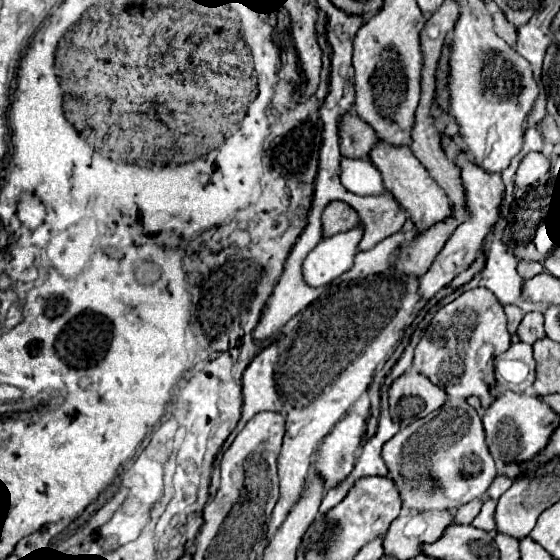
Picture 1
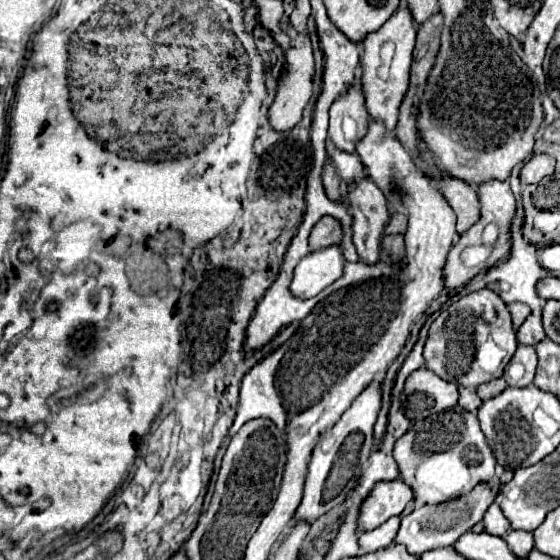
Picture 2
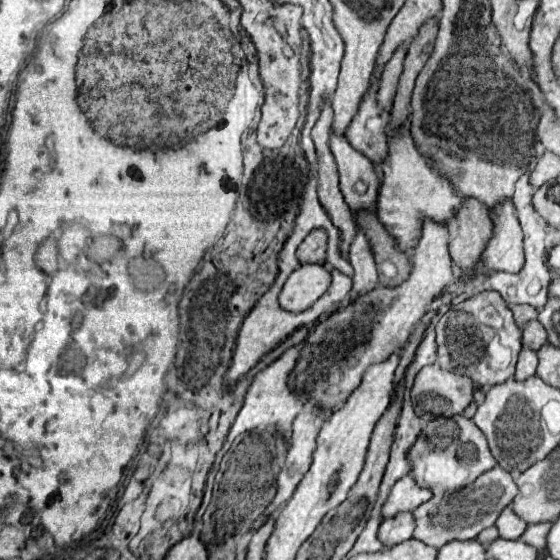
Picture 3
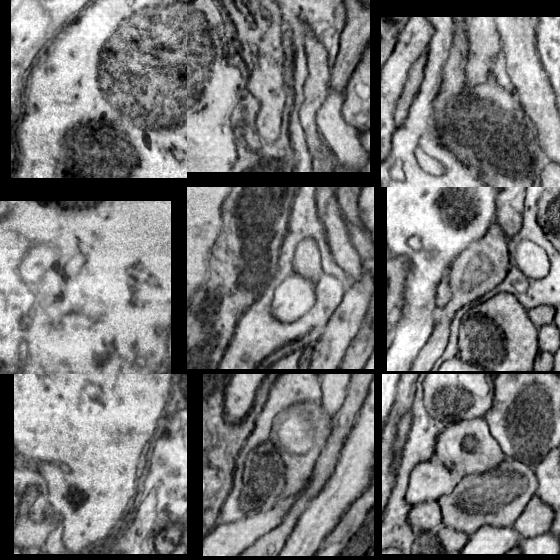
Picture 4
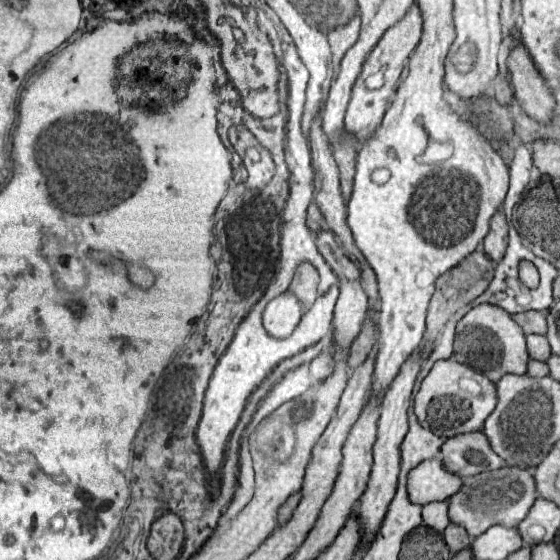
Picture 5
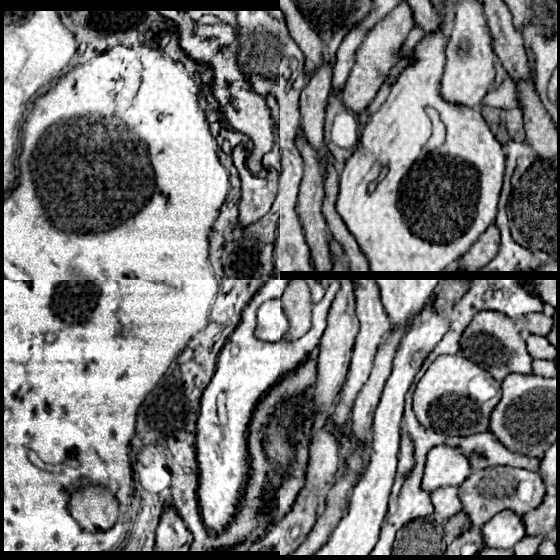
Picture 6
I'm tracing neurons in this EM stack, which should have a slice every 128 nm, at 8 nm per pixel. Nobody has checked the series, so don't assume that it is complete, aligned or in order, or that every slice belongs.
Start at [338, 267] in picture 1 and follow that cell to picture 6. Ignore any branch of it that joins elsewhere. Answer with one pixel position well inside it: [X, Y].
[276, 319]

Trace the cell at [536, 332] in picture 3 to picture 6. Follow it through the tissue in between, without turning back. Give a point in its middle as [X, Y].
[538, 347]

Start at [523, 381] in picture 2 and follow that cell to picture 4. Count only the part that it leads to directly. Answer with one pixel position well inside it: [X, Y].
[544, 364]

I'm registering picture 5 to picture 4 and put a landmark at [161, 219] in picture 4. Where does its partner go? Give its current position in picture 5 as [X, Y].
[177, 205]

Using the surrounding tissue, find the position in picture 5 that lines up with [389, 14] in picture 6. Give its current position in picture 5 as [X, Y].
[393, 23]

